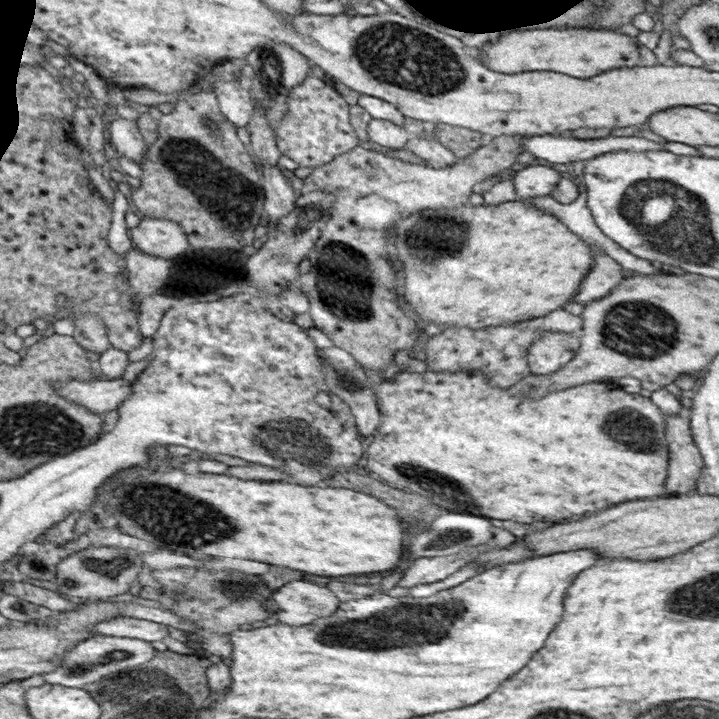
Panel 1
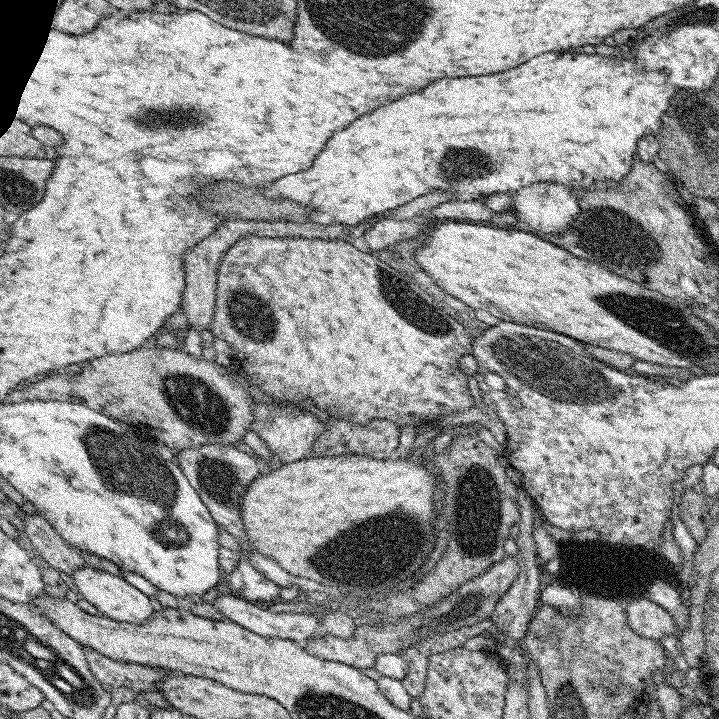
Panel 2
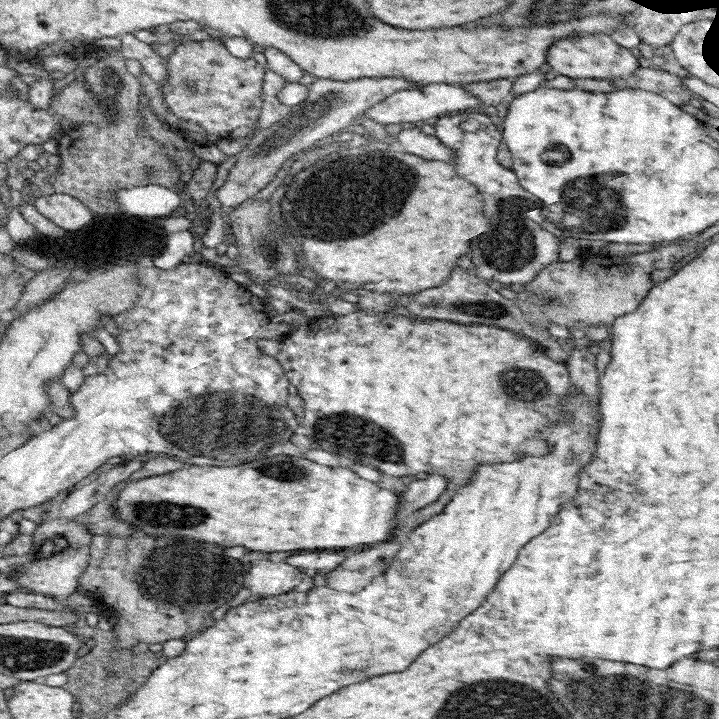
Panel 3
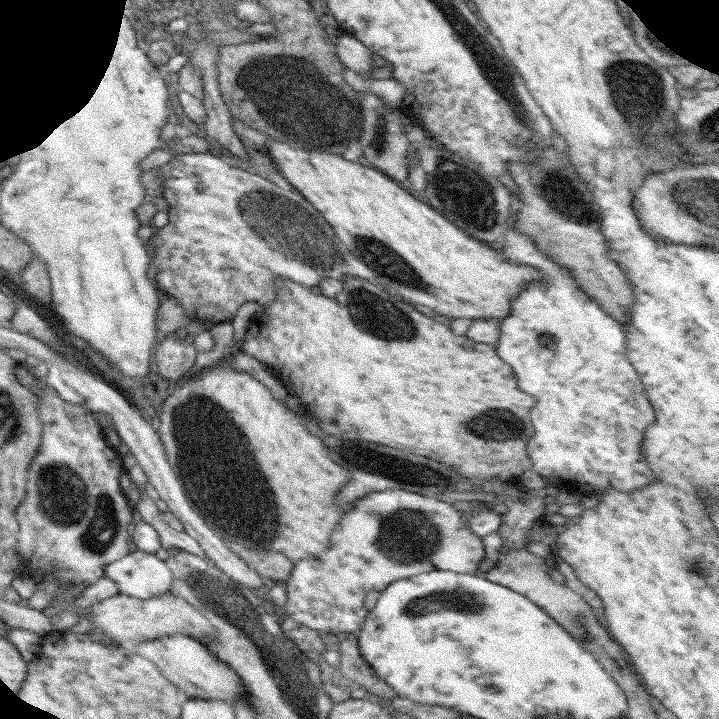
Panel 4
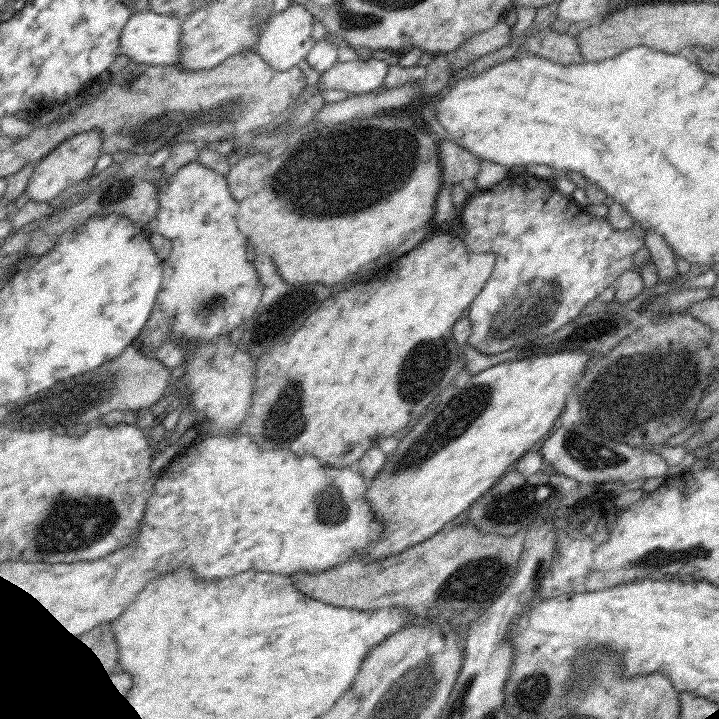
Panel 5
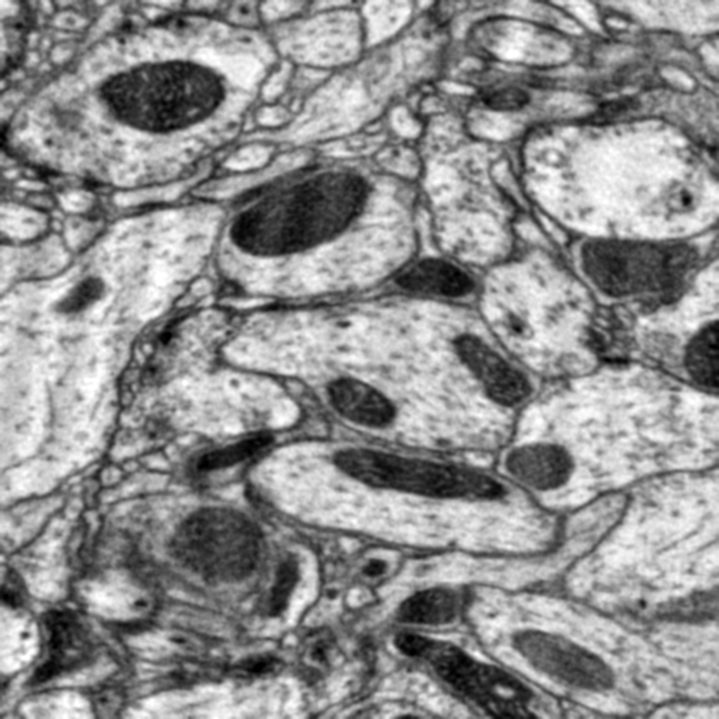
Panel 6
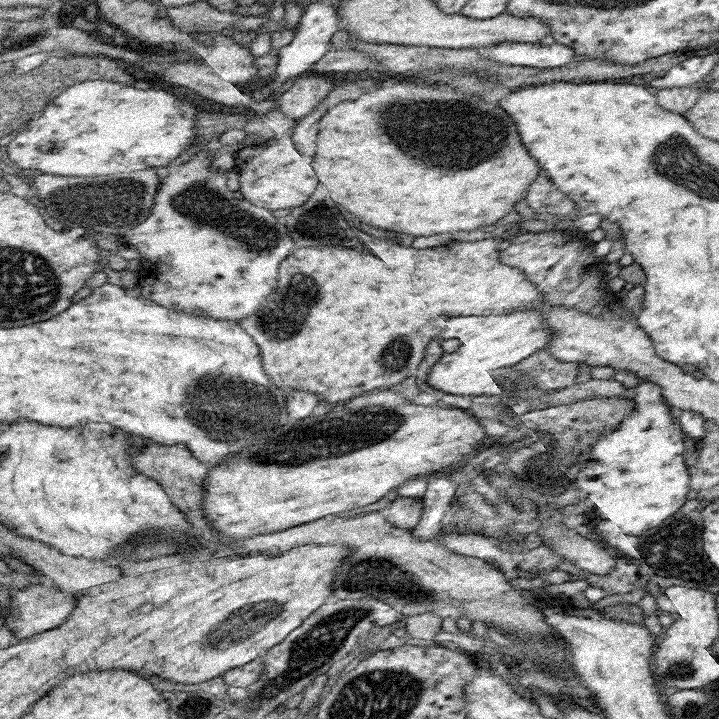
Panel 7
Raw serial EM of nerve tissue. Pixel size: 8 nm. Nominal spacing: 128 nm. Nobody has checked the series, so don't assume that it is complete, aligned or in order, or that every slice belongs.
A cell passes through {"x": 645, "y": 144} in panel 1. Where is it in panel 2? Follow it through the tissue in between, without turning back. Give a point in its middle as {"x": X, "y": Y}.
{"x": 296, "y": 626}

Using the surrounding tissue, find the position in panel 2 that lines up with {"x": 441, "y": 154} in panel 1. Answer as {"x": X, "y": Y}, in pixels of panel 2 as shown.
{"x": 340, "y": 633}

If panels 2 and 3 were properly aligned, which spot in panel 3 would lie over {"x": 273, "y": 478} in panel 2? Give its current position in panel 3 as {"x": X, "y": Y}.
{"x": 462, "y": 262}

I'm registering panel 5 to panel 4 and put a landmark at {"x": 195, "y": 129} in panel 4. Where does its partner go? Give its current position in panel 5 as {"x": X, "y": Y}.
{"x": 666, "y": 272}

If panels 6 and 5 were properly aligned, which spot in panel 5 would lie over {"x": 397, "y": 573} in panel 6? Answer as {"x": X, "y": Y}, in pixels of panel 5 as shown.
{"x": 497, "y": 522}

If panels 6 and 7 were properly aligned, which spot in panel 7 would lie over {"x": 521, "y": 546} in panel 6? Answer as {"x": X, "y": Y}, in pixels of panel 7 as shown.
{"x": 268, "y": 513}

